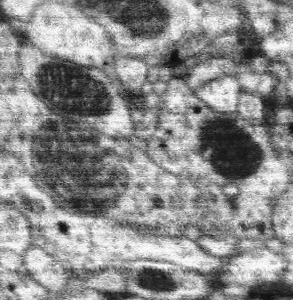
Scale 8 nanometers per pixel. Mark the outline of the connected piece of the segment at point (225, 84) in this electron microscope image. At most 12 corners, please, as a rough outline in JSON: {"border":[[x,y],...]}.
{"border":[[216,78],[196,90],[219,113],[237,112],[239,81]]}

